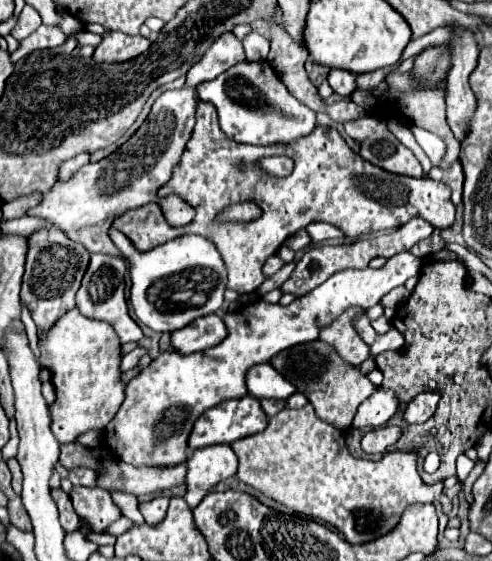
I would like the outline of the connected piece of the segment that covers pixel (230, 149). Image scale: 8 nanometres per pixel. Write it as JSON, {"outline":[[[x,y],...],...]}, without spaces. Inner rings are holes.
{"outline":[[[209,102],[197,104],[197,122],[191,140],[187,142],[179,164],[173,168],[171,180],[157,192],[157,196],[167,194],[179,194],[197,210],[197,216],[191,224],[183,228],[169,226],[161,214],[159,204],[149,202],[115,218],[113,226],[119,228],[139,252],[147,252],[183,234],[201,234],[209,238],[225,262],[227,290],[235,290],[239,294],[255,292],[263,284],[263,262],[273,256],[291,234],[305,228],[309,222],[329,222],[343,230],[345,238],[359,238],[369,232],[399,228],[413,216],[421,216],[439,230],[449,228],[455,218],[455,206],[449,200],[451,190],[445,184],[429,178],[389,174],[387,170],[377,168],[353,152],[337,130],[325,134],[325,130],[317,126],[309,136],[289,144],[239,144],[221,132],[217,124],[217,110]],[[265,156],[289,156],[295,162],[295,168],[287,178],[277,180],[265,176],[261,170],[253,168],[253,162]],[[241,162],[247,164],[245,170],[239,168]],[[251,198],[263,210],[259,220],[247,224],[215,222],[215,216],[225,206]]]}

